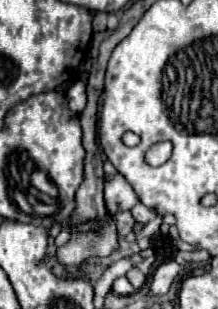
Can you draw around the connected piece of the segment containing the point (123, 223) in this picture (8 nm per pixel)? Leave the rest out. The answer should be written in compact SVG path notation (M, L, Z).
M120 212L120 214L114 214L114 222L118 226L118 234L120 237L125 237L128 232L132 232L132 226L134 226L134 218L130 212Z

